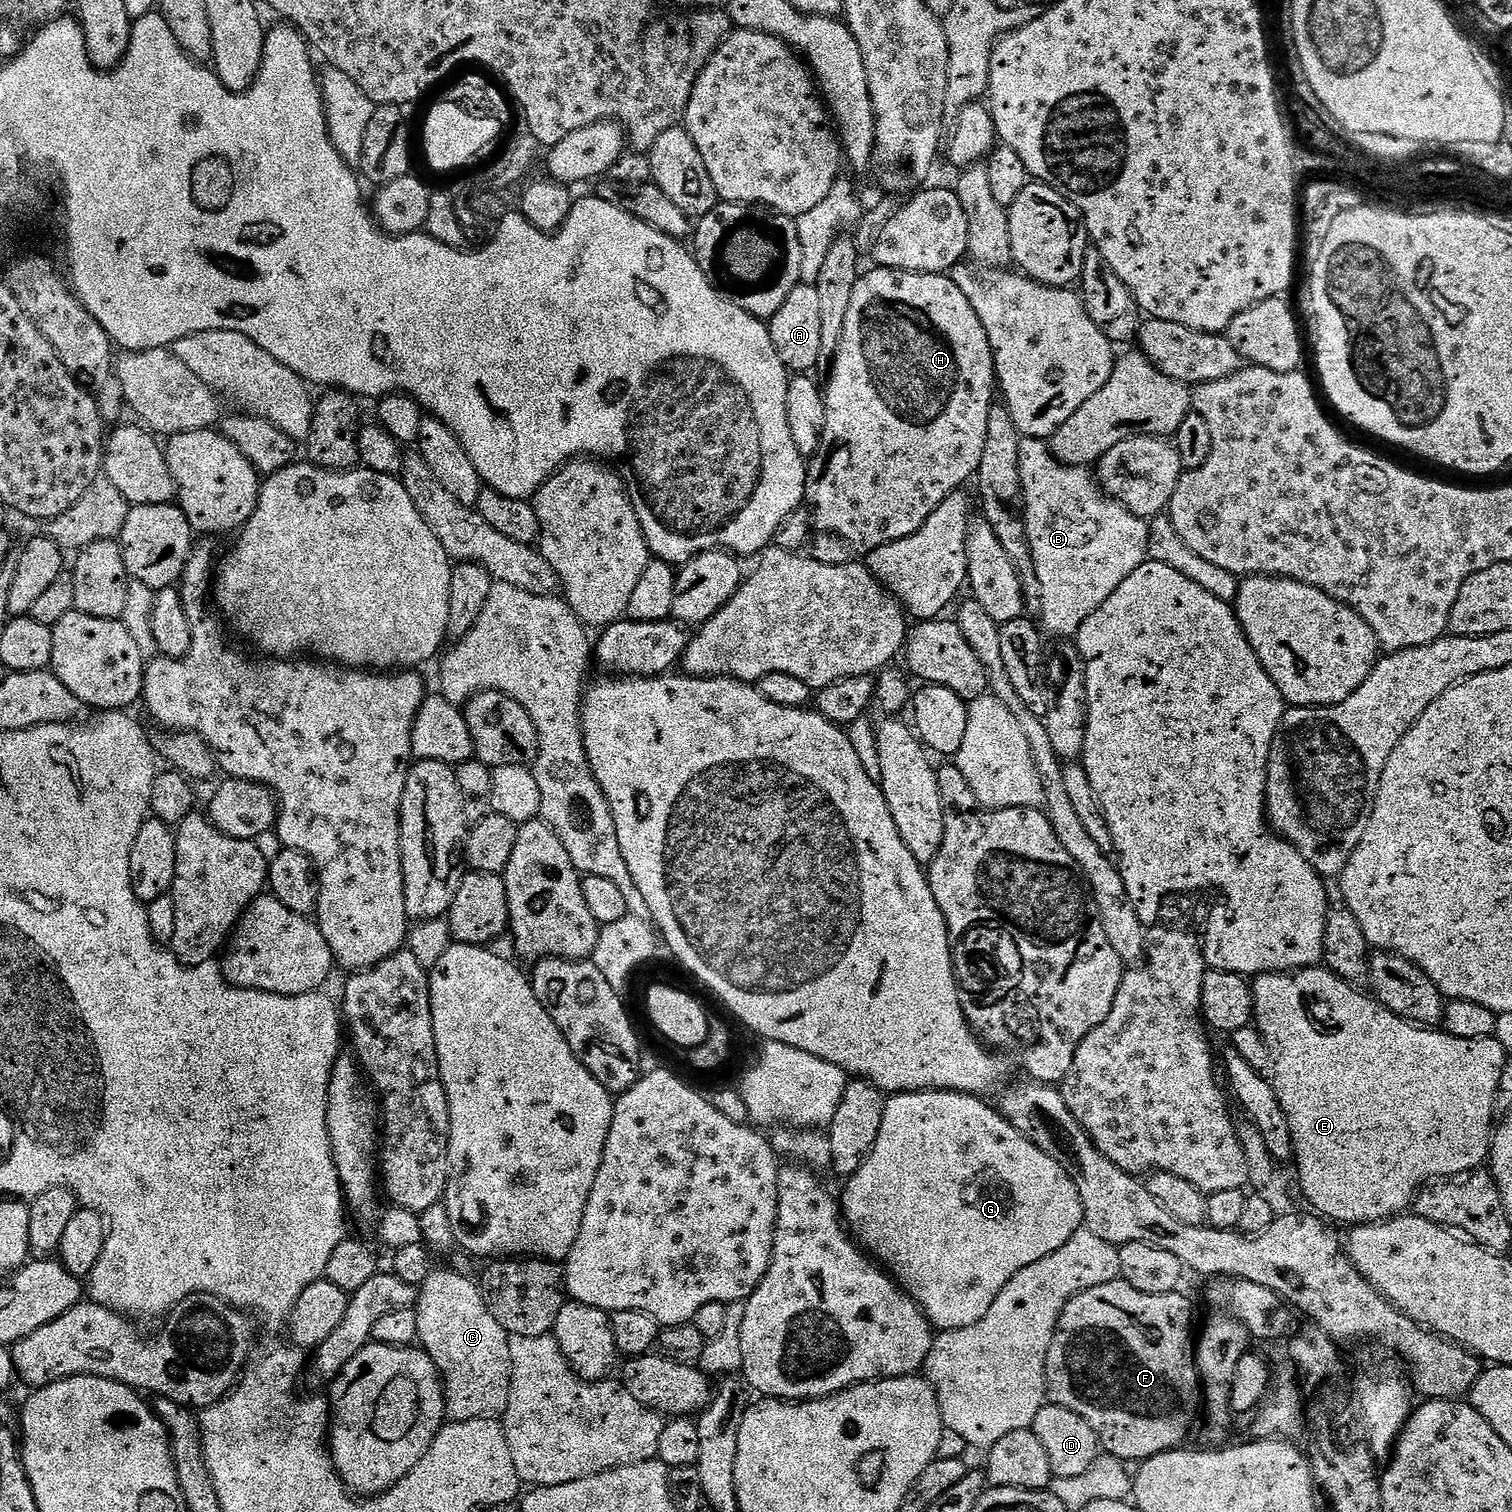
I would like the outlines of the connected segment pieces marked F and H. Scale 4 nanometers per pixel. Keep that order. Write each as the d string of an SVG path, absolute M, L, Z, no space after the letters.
M1111 1280L1102 1286L1094 1286L1064 1305L1060 1321L1054 1334L1054 1342L1050 1342L1050 1354L1046 1358L1046 1366L1042 1373L1046 1392L1050 1395L1051 1403L1061 1404L1074 1414L1078 1414L1094 1430L1100 1439L1101 1449L1109 1456L1117 1456L1125 1462L1143 1462L1151 1456L1170 1452L1181 1447L1180 1444L1192 1432L1192 1423L1196 1420L1196 1403L1202 1400L1202 1381L1198 1371L1198 1357L1194 1351L1194 1332L1192 1336L1192 1304L1183 1296L1183 1291L1177 1290L1170 1294L1142 1294L1142 1290L1134 1290L1125 1280Z
M873 267L873 272L865 271L854 286L854 298L850 298L850 310L846 313L846 326L842 326L842 342L832 361L828 384L824 388L826 406L826 430L815 456L807 461L808 477L804 487L807 503L814 509L814 524L817 529L829 532L856 548L871 550L912 536L938 510L938 506L951 492L961 491L967 480L975 477L982 462L982 450L986 446L986 422L990 410L998 396L996 363L986 338L986 330L974 314L974 306L958 290L951 275L935 272L899 272L893 268Z

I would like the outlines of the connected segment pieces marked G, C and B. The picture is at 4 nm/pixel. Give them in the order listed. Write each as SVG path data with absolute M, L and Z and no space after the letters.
M897 1092L889 1095L884 1102L882 1114L882 1130L878 1134L878 1142L874 1142L874 1150L862 1162L862 1166L850 1177L847 1177L844 1196L839 1197L842 1209L842 1220L849 1233L858 1241L865 1253L871 1254L891 1275L897 1284L916 1301L924 1316L932 1324L937 1333L957 1332L966 1326L974 1326L986 1318L986 1310L994 1306L994 1298L1002 1294L1002 1286L1018 1274L1026 1266L1034 1266L1046 1258L1046 1254L1054 1254L1074 1235L1084 1222L1084 1211L1078 1190L1074 1182L1066 1174L1059 1160L1050 1158L1034 1142L1030 1142L1021 1132L1014 1130L1010 1122L1000 1115L995 1107L983 1104L981 1097L967 1092Z
M438 1268L420 1290L415 1305L419 1343L440 1372L445 1415L453 1423L503 1415L512 1381L511 1337L490 1314L479 1285L455 1270Z
M1024 438L1020 441L1020 477L1024 491L1024 525L1026 538L1030 542L1030 554L1034 558L1034 566L1040 583L1040 615L1044 620L1042 628L1049 637L1075 637L1080 631L1082 622L1090 618L1102 606L1114 590L1118 588L1149 558L1162 562L1185 575L1192 582L1202 586L1207 593L1214 594L1220 601L1233 603L1240 589L1239 577L1228 570L1211 565L1206 559L1195 554L1190 546L1178 536L1178 530L1166 514L1153 517L1149 523L1141 516L1136 516L1124 504L1117 502L1100 487L1097 477L1091 476L1088 468L1068 468L1052 457L1051 447L1040 438Z

